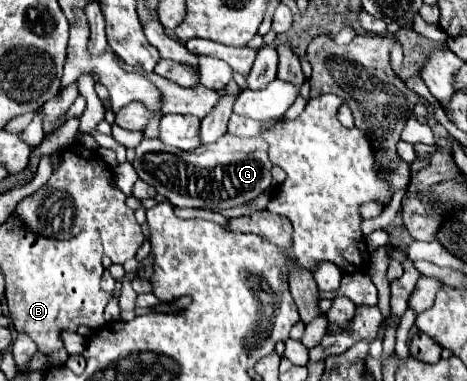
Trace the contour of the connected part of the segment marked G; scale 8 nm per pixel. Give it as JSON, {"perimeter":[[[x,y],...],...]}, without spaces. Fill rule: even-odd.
{"perimeter":[[[225,134],[217,144],[199,146],[183,152],[163,144],[159,138],[143,138],[135,148],[133,168],[143,182],[153,186],[173,206],[193,206],[207,210],[227,210],[257,198],[271,184],[271,162],[267,158],[267,144],[261,138],[235,138]]]}

